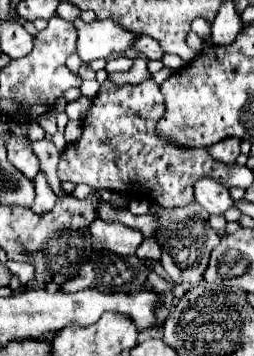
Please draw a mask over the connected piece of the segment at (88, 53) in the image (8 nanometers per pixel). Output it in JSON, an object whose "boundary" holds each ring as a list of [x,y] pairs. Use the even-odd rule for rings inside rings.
{"boundary":[[[75,19],[75,27],[79,33],[77,53],[85,63],[101,57],[109,59],[109,55],[123,53],[131,49],[141,37],[137,33],[129,33],[129,29],[121,29],[121,25],[111,19],[95,23],[83,23],[81,19]]]}

